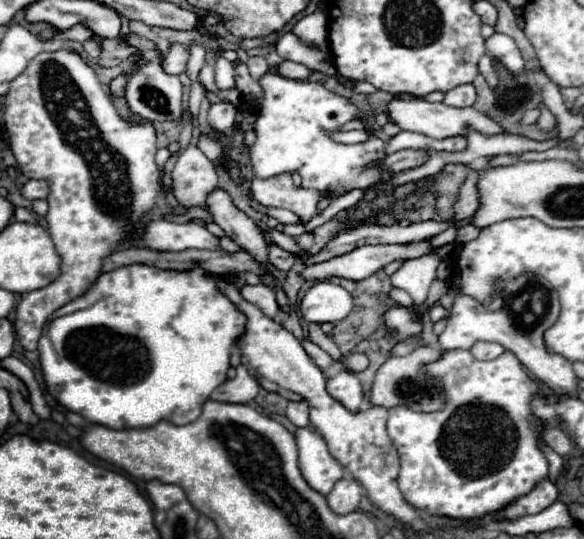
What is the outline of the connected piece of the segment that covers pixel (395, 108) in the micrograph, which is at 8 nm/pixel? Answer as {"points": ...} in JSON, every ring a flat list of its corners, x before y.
{"points":[[394,99,388,105,388,113,390,113,390,119,400,129,416,131,416,133,428,135,432,139,446,139,446,137,456,137,456,135,466,137,466,133,470,133,470,131,478,131,482,135,498,135,498,133,504,133,504,127,494,117,490,117,486,113,480,113,474,107,456,109,456,107,448,107,444,103,428,103,424,99,410,99,410,101]]}

